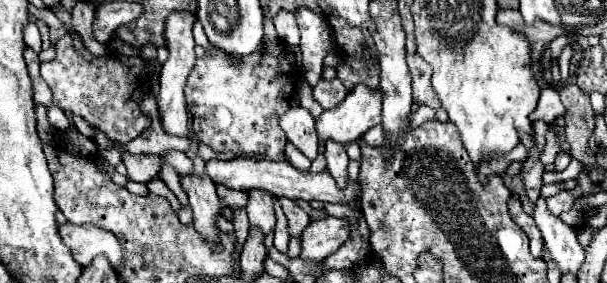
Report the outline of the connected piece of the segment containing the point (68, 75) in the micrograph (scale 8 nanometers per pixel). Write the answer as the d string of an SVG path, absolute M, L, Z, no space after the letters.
M65 34L57 40L57 58L41 62L41 78L49 84L55 106L83 116L91 126L99 126L113 142L127 144L149 126L149 120L139 110L139 102L149 90L147 66L141 58L111 54L109 60L105 60L89 52L77 54L71 36Z

